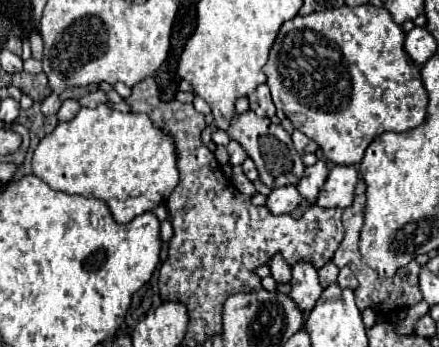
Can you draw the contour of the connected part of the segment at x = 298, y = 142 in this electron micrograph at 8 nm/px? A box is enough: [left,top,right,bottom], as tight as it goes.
[292,129,318,155]

